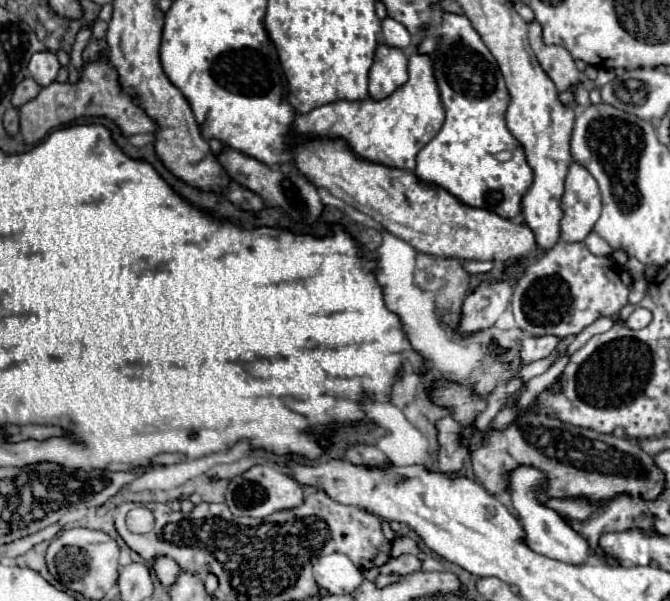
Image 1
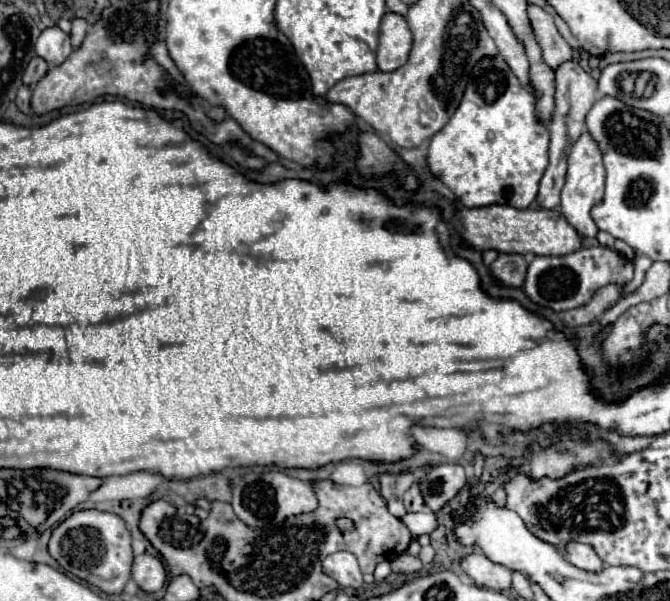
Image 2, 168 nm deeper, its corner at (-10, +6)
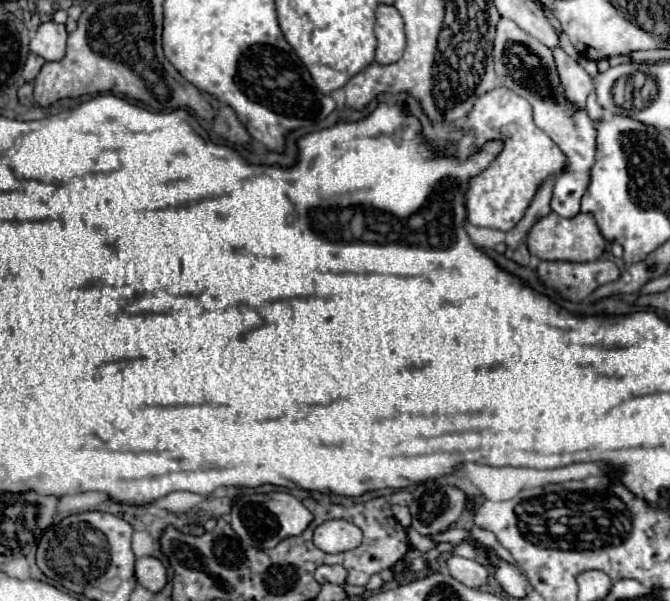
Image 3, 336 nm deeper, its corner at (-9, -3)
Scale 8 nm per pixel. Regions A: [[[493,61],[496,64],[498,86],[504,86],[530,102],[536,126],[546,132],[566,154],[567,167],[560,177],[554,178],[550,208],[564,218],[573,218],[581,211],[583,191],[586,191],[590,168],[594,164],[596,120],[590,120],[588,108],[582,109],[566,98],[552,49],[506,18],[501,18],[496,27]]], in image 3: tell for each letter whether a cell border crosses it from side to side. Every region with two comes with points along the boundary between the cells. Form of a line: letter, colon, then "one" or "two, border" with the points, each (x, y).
A: one

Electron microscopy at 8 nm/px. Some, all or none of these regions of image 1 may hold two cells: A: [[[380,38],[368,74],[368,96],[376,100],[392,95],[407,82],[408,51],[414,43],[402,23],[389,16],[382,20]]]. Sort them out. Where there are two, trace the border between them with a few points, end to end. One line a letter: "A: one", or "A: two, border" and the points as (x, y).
A: two, border (381, 42), (398, 46), (407, 51)

